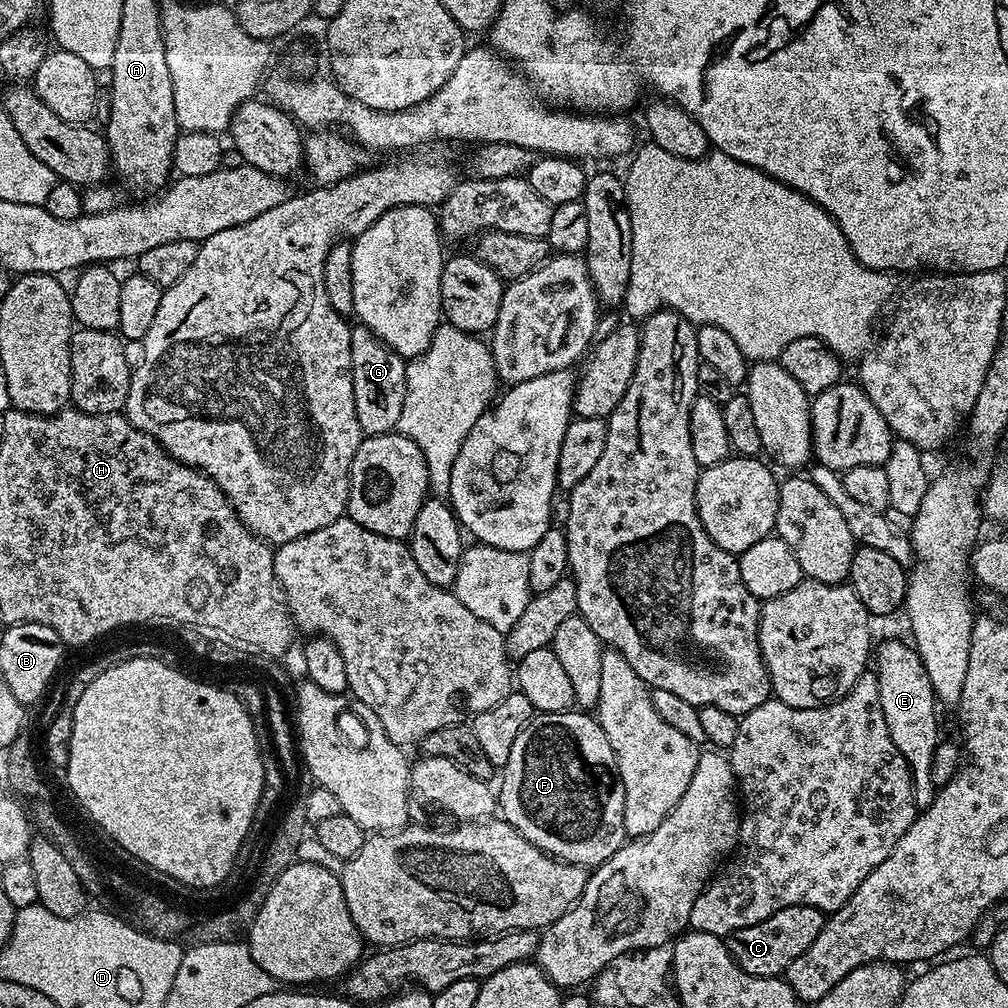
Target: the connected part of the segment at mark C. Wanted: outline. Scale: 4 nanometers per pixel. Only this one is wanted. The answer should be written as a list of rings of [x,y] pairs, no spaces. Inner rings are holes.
[[[786,906],[754,926],[742,926],[742,930],[734,930],[726,938],[726,943],[734,962],[738,962],[746,974],[780,976],[787,973],[790,962],[794,962],[798,954],[806,954],[806,950],[810,950],[810,942],[822,934],[825,919],[826,913],[814,906]]]

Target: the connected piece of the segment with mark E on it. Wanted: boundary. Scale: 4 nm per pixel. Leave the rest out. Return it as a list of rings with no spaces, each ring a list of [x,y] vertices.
[[[884,640],[881,644],[879,641],[874,652],[876,693],[882,702],[882,718],[886,718],[886,730],[890,730],[890,738],[894,738],[898,754],[902,754],[912,772],[914,802],[925,804],[928,808],[931,806],[928,800],[933,803],[938,791],[937,785],[932,783],[934,750],[942,739],[940,724],[936,721],[938,701],[934,686],[930,686],[930,674],[926,674],[922,658],[916,653],[915,647],[905,640]]]

